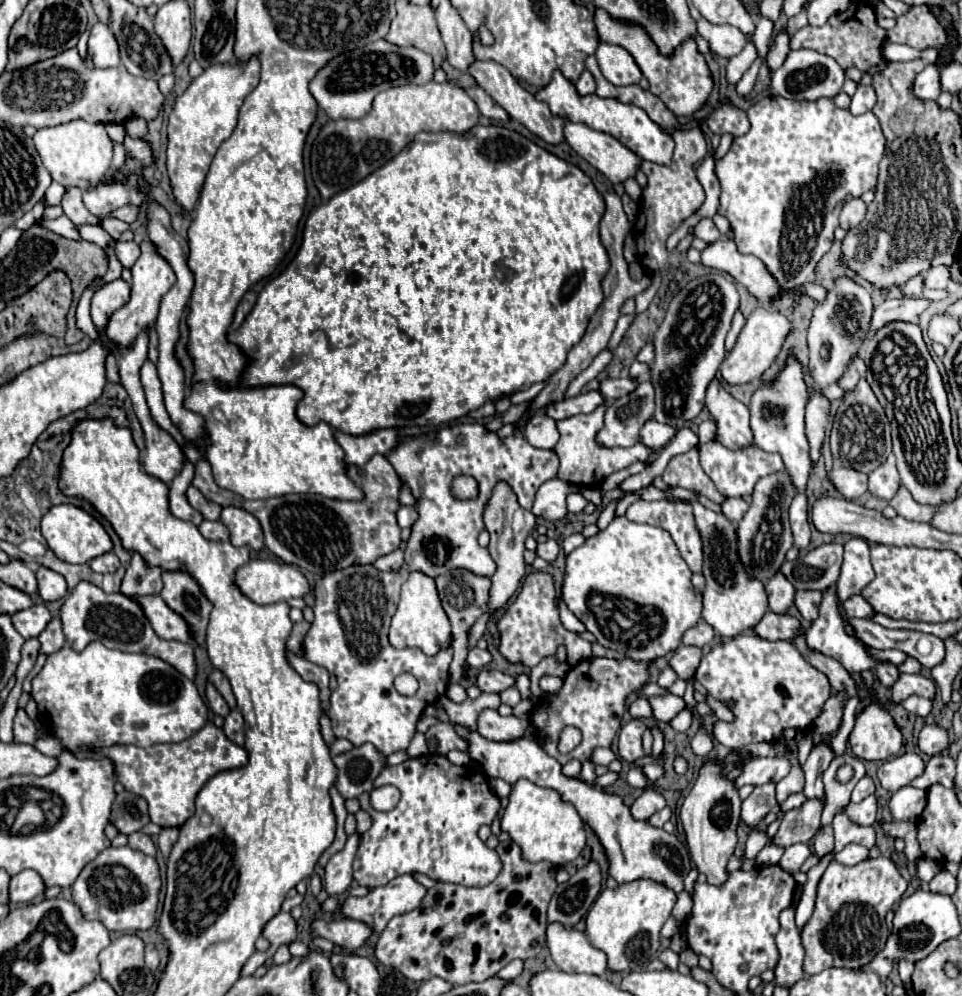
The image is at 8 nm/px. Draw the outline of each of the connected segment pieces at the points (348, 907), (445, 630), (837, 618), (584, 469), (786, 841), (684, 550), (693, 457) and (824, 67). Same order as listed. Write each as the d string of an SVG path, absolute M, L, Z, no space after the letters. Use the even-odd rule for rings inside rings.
M399 875L395 877L393 881L389 881L387 885L383 887L375 887L369 891L367 897L347 897L343 903L341 903L341 917L347 917L347 919L355 919L355 921L363 921L367 923L373 931L381 933L385 929L385 925L389 923L391 917L395 915L403 915L403 913L409 913L413 911L415 907L419 907L421 899L425 897L425 887L419 885L411 875Z
M413 571L409 579L401 587L401 599L397 603L397 611L391 619L391 629L389 629L389 643L397 649L405 647L419 647L427 655L435 655L441 647L447 647L451 637L451 623L441 607L435 581L421 573Z
M829 587L829 591L823 593L823 599L821 599L821 607L819 607L819 615L817 619L811 623L811 627L807 629L807 645L823 655L829 655L833 659L837 659L849 673L859 673L859 671L865 671L865 669L873 669L873 659L867 657L863 645L853 639L853 635L849 635L845 631L845 625L843 625L843 615L839 611L839 603L837 603L837 587Z
M601 405L589 415L573 415L569 419L557 421L557 429L559 429L559 435L561 435L557 445L555 445L555 453L559 455L559 461L561 461L559 473L557 473L559 479L563 479L571 485L597 485L607 475L621 471L621 469L627 469L629 465L633 465L637 461L645 461L653 453L653 449L645 447L643 443L635 443L633 447L627 447L627 449L623 449L623 447L613 447L613 449L599 447L593 437L603 427L605 407L607 405Z
M807 799L801 807L787 811L777 835L773 837L773 843L783 847L789 847L793 843L807 843L821 827L823 807L825 799Z
M635 501L627 509L627 519L649 519L649 525L659 525L667 529L689 565L693 573L701 573L703 563L703 551L701 551L701 535L693 521L693 507L689 503L677 503L677 501L655 501L655 503L641 503Z
M691 449L687 453L683 453L683 455L671 457L671 461L667 463L661 477L663 477L663 481L667 485L693 489L693 491L705 495L707 499L711 499L717 505L723 501L723 495L717 491L713 481L707 477L707 473L699 465L697 449Z
M797 49L797 51L789 51L785 63L773 73L771 87L773 87L773 93L787 99L815 101L821 97L835 97L841 91L843 81L845 81L845 71L839 67L839 63L833 57L813 51L813 49ZM813 65L821 65L821 71L805 71Z

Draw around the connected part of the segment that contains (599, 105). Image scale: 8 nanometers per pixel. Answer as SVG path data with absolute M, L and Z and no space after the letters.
M555 71L551 81L543 89L539 89L535 93L535 97L549 105L549 109L553 111L553 117L585 123L587 127L591 127L595 131L613 135L617 141L621 141L625 147L629 147L633 153L637 153L645 161L653 161L659 165L671 163L671 155L673 155L673 147L675 147L673 137L667 131L661 131L661 127L657 127L657 123L653 123L649 119L649 115L645 115L645 111L641 111L641 107L621 103L619 99L601 99L595 93L577 95L575 85L569 79L565 79L565 75L561 75L561 71Z

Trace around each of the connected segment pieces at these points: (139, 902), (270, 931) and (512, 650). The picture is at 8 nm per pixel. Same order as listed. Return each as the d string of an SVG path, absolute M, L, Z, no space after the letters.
M109 847L87 863L73 883L73 903L81 909L85 919L101 921L109 931L133 933L149 929L155 921L159 901L159 867L155 857L133 851L131 847Z
M279 911L263 929L263 937L271 943L269 947L269 955L273 955L277 951L277 947L281 945L291 945L297 939L297 929L295 929L295 919L285 913Z
M533 571L523 579L521 591L513 599L513 603L507 605L505 613L501 613L501 617L497 621L497 629L499 629L499 635L501 635L499 653L509 663L521 663L525 667L533 667L543 657L553 655L559 645L567 647L569 665L577 665L581 659L591 657L591 643L581 639L577 633L571 633L567 629L563 629L563 625L559 621L555 579L549 573Z

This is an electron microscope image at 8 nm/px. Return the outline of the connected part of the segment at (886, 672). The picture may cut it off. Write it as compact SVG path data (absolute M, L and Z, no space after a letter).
M879 663L879 665L875 667L875 673L877 673L877 679L879 679L887 689L893 687L893 683L897 681L897 675L899 675L899 671L897 671L895 665L885 665L885 663Z

